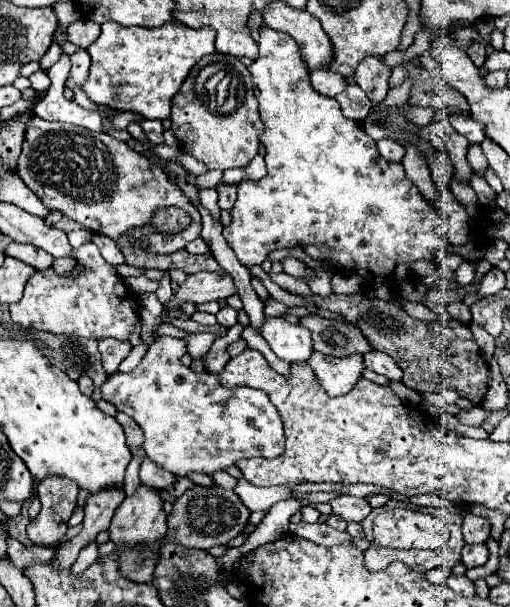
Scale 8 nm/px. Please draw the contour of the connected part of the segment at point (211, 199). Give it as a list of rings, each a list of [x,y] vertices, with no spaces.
[[[198,188],[198,194],[200,194],[200,202],[206,206],[206,208],[210,208],[210,212],[212,214],[216,214],[216,216],[220,216],[220,210],[218,210],[218,192],[216,192],[216,188]]]

